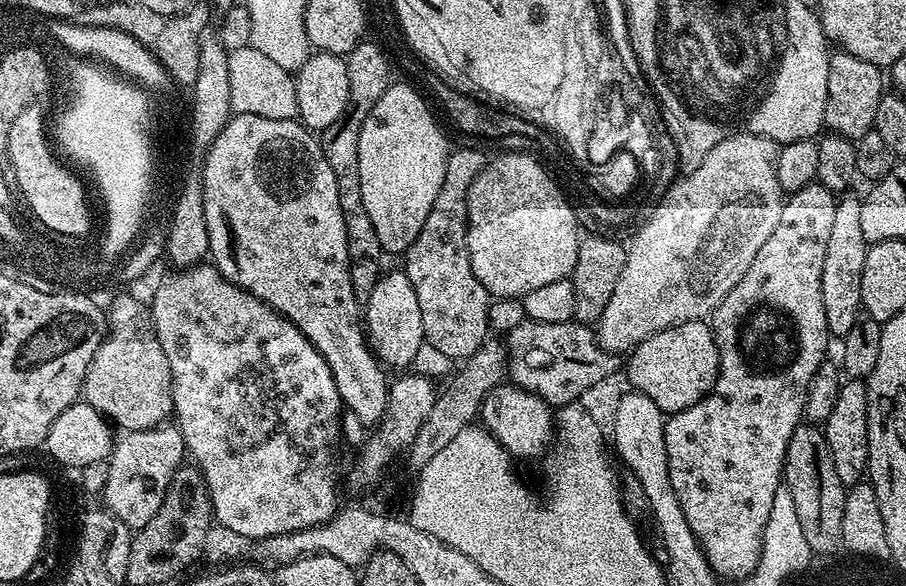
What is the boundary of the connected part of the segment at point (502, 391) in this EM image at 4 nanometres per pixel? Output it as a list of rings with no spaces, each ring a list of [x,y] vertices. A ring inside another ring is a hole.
[[[511,382],[501,383],[488,393],[480,406],[478,416],[489,434],[495,436],[496,441],[508,451],[508,455],[517,461],[532,460],[540,455],[543,457],[553,443],[553,409],[541,396],[536,396],[525,388],[517,388]]]

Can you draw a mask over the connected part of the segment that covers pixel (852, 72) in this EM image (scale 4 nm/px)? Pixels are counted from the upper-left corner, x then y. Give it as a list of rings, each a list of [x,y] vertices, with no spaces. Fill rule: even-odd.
[[[836,50],[828,58],[828,81],[826,82],[826,114],[824,128],[829,133],[847,136],[855,142],[858,137],[873,131],[878,114],[878,102],[885,95],[885,73],[877,64],[854,58],[854,54]]]

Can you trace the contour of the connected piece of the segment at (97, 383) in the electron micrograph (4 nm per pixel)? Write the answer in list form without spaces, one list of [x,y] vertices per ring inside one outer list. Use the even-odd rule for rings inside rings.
[[[120,296],[113,302],[112,309],[107,309],[106,319],[110,327],[88,367],[83,399],[124,432],[157,428],[173,415],[172,375],[170,362],[166,362],[166,354],[156,337],[149,309],[145,305],[143,308],[132,296]]]

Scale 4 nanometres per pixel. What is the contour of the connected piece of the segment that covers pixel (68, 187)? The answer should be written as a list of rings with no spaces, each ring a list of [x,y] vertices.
[[[36,106],[27,108],[10,120],[12,125],[9,132],[10,158],[16,160],[18,183],[22,185],[26,199],[32,200],[32,204],[40,211],[40,216],[45,216],[49,224],[58,226],[61,231],[72,232],[77,238],[87,237],[90,231],[88,231],[88,200],[84,197],[84,188],[70,169],[63,168],[56,161],[56,156],[48,145],[48,136],[44,133],[44,116],[38,109]]]

